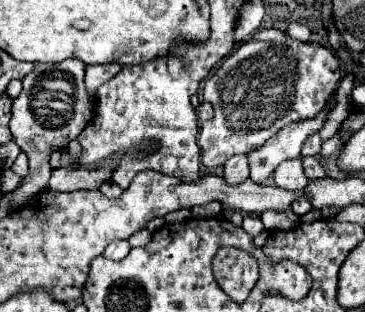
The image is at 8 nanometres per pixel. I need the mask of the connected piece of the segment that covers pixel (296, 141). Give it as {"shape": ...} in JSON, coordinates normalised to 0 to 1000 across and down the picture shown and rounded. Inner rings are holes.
{"shape":[[[923,288],[901,308],[874,372],[852,385],[819,385],[808,397],[786,397],[786,410],[770,410],[721,468],[699,474],[693,487],[677,487],[677,513],[688,513],[688,577],[704,590],[721,590],[770,519],[819,506],[830,455],[890,404],[918,340],[923,340]]]}

